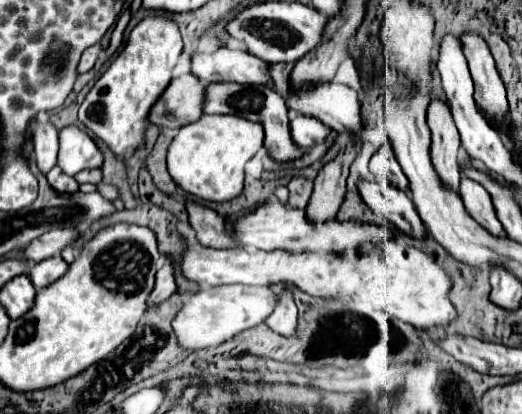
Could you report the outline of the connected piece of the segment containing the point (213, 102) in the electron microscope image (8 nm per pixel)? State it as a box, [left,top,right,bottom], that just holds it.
[204,83,306,163]

